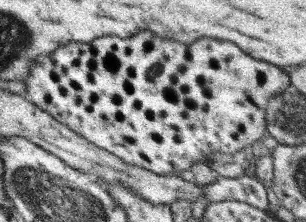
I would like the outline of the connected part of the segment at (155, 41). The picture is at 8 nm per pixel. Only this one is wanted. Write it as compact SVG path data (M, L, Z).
M142 31L127 37L127 39L105 35L105 37L99 37L89 43L67 43L63 47L57 47L51 55L35 57L33 65L29 67L28 74L22 82L27 97L31 98L31 104L50 114L55 121L58 121L73 133L78 133L98 149L111 153L111 156L119 158L128 165L149 171L155 175L173 176L181 171L189 170L193 164L203 162L203 158L209 156L211 152L230 155L244 149L245 146L251 145L253 141L259 141L263 135L267 134L266 107L270 105L277 94L289 89L290 78L280 68L249 57L237 45L233 45L228 41L201 38L189 43L189 45L183 45L183 43L177 43L175 40L161 39L153 33Z

